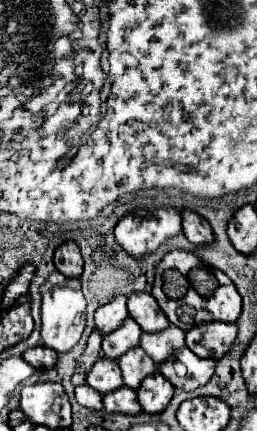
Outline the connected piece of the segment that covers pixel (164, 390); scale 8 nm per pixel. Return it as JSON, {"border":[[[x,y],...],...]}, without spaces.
{"border":[[[155,372],[143,380],[143,384],[137,390],[137,398],[145,412],[159,414],[171,402],[173,386],[171,386],[171,382],[167,382],[167,378],[163,378],[159,372]]]}

